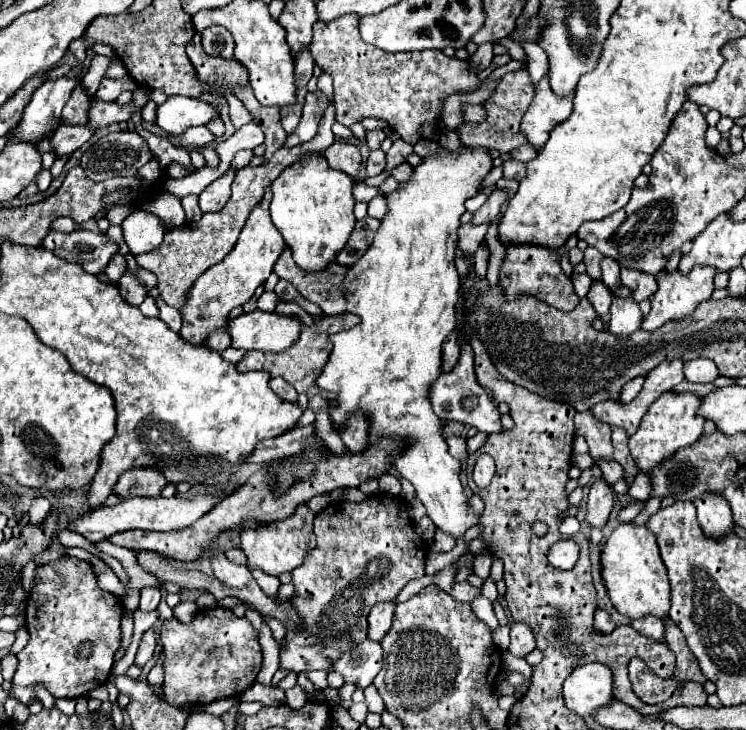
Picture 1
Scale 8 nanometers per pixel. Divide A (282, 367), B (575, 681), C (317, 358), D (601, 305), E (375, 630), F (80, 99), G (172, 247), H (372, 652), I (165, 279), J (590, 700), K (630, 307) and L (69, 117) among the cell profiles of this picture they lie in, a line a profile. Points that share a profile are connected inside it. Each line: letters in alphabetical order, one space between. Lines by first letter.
A C
B J
D
E
F L
G I
H
K

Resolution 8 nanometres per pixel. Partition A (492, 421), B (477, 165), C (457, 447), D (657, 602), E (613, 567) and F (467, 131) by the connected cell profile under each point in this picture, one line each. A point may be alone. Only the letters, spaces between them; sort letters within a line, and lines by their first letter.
A
B
C
D E
F

